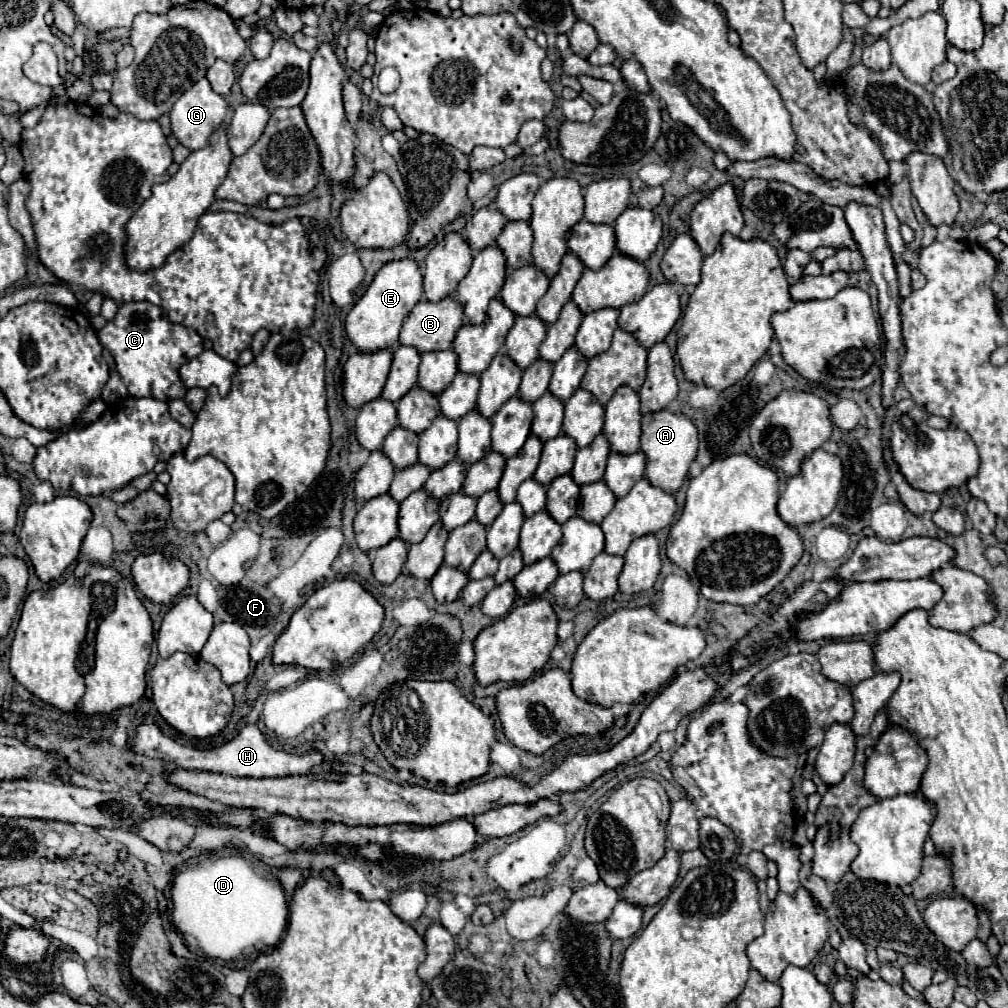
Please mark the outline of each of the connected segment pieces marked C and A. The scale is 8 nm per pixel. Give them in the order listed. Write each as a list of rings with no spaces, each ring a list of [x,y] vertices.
[[[139,301],[139,303],[123,303],[115,315],[99,333],[99,341],[103,347],[111,351],[115,357],[117,373],[121,375],[125,387],[131,397],[157,397],[159,401],[183,399],[185,387],[179,379],[177,369],[197,357],[203,351],[203,339],[197,331],[187,331],[181,325],[169,323],[167,315],[161,307]]]
[[[667,409],[657,413],[647,413],[641,419],[641,451],[647,455],[647,467],[645,477],[651,485],[675,493],[683,479],[687,477],[687,469],[697,453],[697,429],[695,425],[685,417],[677,413],[669,413]]]

